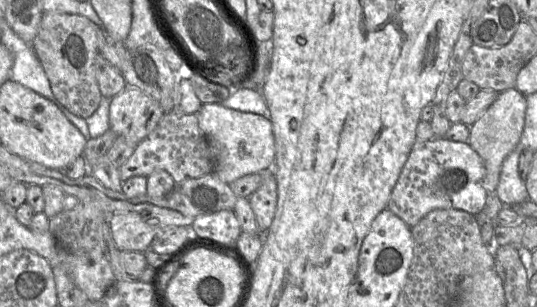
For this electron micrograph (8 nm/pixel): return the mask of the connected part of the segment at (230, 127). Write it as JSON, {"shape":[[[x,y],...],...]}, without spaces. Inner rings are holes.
{"shape":[[[220,103],[203,104],[197,115],[199,128],[213,148],[215,159],[213,173],[220,180],[230,184],[247,174],[272,170],[275,161],[275,140],[270,119],[230,109]]]}

